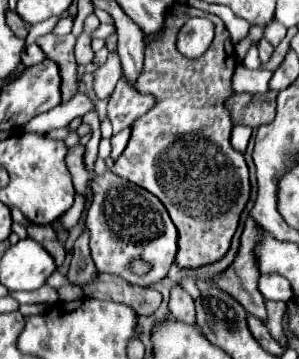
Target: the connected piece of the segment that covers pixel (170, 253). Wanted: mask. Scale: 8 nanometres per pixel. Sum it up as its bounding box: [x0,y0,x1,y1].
[86,170,178,286]

